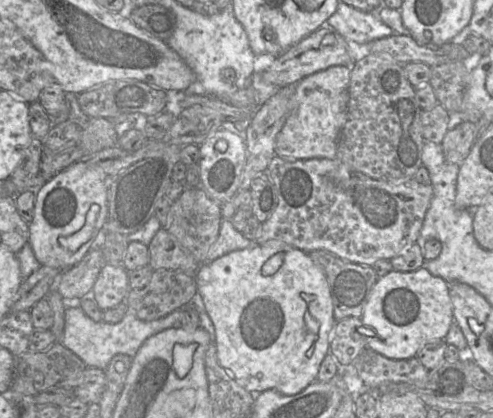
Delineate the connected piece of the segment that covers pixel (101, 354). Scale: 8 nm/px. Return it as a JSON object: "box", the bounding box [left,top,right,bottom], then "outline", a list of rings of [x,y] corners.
{"box":[61,299,180,370],"outline":[[[64,299],[65,325],[61,343],[77,355],[90,368],[104,370],[111,359],[117,354],[124,354],[133,358],[143,342],[149,337],[174,327],[180,319],[180,311],[175,310],[165,317],[152,321],[139,319],[133,310],[127,310],[123,319],[118,323],[94,321],[87,316],[80,306],[81,299]]]}

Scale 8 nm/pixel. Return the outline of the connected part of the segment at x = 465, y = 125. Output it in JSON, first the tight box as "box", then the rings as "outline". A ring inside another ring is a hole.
{"box":[441,122,477,165],"outline":[[[454,122],[441,142],[445,159],[461,165],[477,141],[477,125],[474,122]]]}

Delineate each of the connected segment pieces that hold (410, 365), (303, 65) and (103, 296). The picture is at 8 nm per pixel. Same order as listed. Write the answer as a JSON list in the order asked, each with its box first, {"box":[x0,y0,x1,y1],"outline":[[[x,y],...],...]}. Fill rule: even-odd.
[{"box":[352,348,429,391],"outline":[[[365,348],[352,365],[370,391],[377,390],[384,383],[422,384],[429,374],[416,357],[393,360],[370,348]]]},{"box":[262,27,352,87],"outline":[[[320,27],[307,37],[301,39],[283,54],[276,57],[272,63],[262,71],[262,77],[268,83],[284,87],[289,84],[297,84],[304,77],[331,66],[350,66],[352,64],[348,41],[336,30]]]},{"box":[93,263,129,310],"outline":[[[106,263],[93,286],[94,301],[101,310],[114,308],[126,300],[129,290],[128,271],[123,266]]]}]

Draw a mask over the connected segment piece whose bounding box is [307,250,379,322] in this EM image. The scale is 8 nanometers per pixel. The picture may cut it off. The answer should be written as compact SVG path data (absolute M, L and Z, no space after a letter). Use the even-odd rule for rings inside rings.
M314 250L307 253L323 269L326 275L333 300L333 315L336 322L347 317L361 318L372 288L379 278L375 270L371 266L344 260L326 250Z

